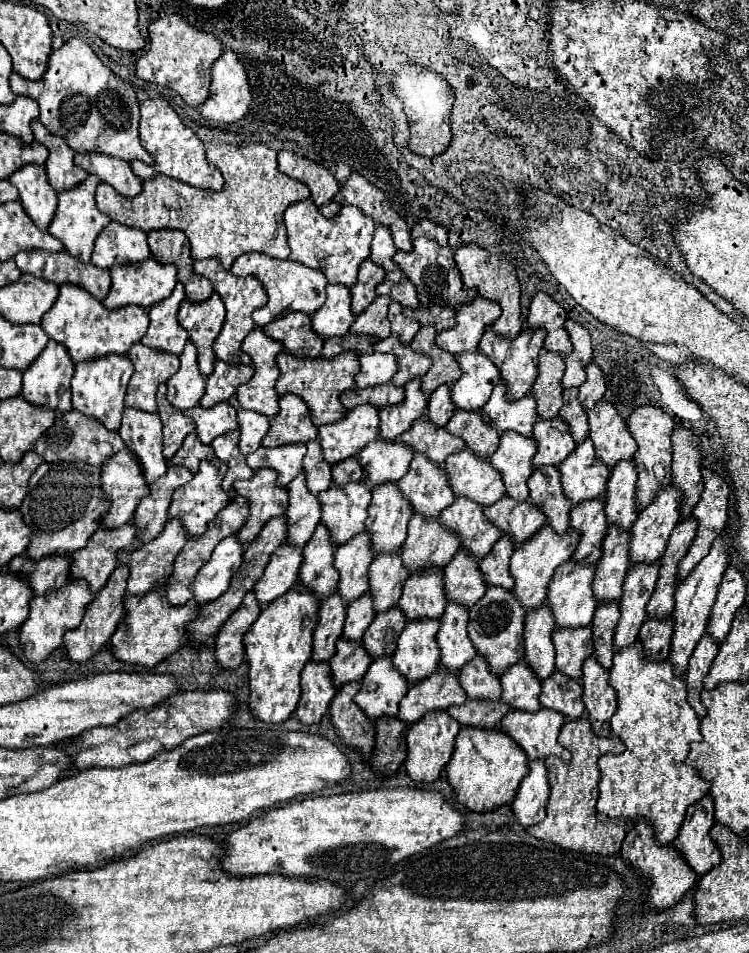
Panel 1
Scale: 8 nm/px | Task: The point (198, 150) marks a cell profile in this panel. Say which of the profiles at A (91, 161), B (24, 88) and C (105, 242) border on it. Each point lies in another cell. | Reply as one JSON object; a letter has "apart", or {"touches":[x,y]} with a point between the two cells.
{"A":{"touches":[135,173]},"B":{"touches":[141,143]},"C":"apart"}

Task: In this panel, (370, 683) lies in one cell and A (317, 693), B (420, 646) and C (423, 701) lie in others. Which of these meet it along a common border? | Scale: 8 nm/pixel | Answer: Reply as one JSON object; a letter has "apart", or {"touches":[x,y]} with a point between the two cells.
{"A":"apart","B":{"touches":[399,672]},"C":{"touches":[401,700]}}

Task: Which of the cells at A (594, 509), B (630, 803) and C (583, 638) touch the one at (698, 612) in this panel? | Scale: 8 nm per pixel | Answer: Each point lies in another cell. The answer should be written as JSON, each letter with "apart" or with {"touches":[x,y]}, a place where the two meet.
{"A":"apart","B":{"touches":[673,669]},"C":"apart"}

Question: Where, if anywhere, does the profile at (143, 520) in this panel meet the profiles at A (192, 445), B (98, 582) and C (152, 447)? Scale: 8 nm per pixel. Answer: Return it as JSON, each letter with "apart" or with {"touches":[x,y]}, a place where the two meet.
{"A":{"touches":[183,467]},"B":{"touches":[135,532]},"C":{"touches":[159,477]}}

